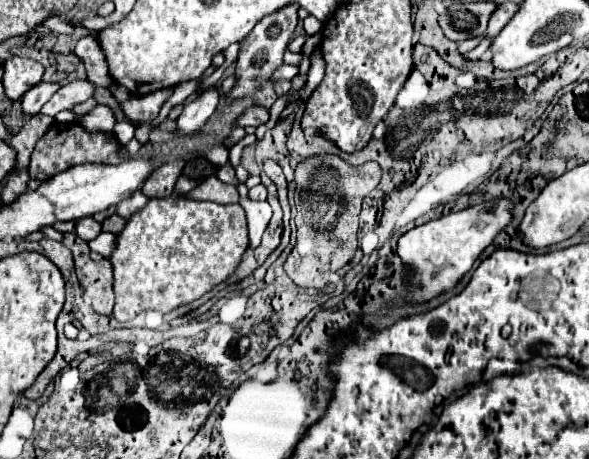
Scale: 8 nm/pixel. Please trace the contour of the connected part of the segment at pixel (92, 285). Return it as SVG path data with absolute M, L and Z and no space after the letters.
M74 232L64 234L64 246L72 250L74 256L74 270L78 276L80 286L84 288L86 296L92 302L94 312L110 316L114 306L114 290L112 290L112 268L108 260L94 262L90 258L88 242L78 238Z

